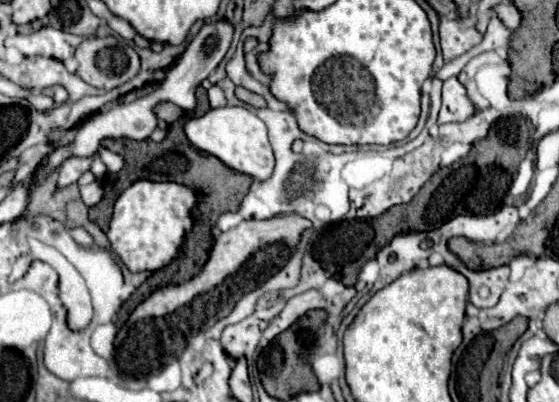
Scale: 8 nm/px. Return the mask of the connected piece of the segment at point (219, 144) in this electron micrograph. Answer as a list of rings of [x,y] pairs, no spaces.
[[[218,107],[210,109],[202,117],[194,117],[186,121],[184,133],[188,141],[214,157],[218,157],[224,165],[228,165],[234,171],[240,171],[244,175],[250,175],[256,181],[264,181],[272,175],[274,169],[274,155],[268,143],[266,125],[246,107]]]

